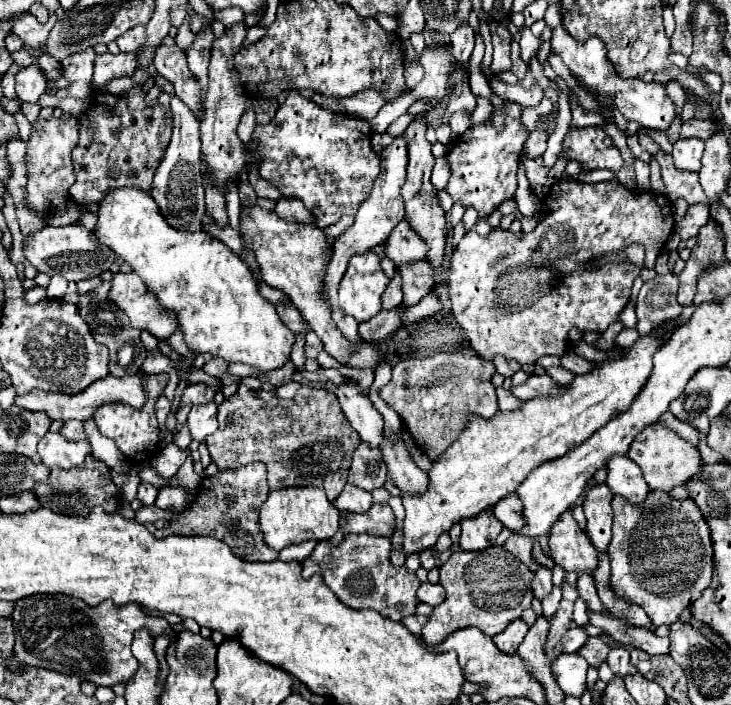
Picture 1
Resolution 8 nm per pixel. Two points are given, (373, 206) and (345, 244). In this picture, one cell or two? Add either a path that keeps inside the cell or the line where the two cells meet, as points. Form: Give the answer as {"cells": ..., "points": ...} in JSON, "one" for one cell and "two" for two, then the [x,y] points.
{"cells":"one","points":[[361,226]]}

